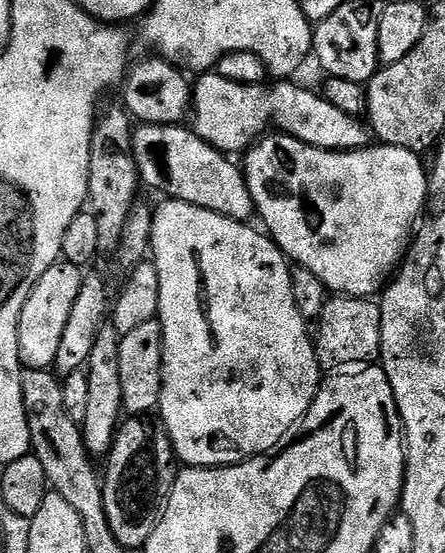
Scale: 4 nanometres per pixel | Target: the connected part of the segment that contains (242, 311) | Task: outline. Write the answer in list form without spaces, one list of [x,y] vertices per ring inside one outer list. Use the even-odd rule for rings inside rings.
[[[168,198],[160,201],[161,205],[153,208],[153,225],[151,226],[151,234],[149,235],[149,243],[151,245],[151,262],[159,270],[159,310],[158,317],[161,321],[161,329],[163,330],[163,366],[161,367],[161,402],[159,405],[160,423],[168,434],[169,440],[173,443],[173,455],[182,465],[190,468],[223,468],[227,464],[239,464],[246,458],[255,456],[264,456],[265,453],[277,447],[296,429],[301,423],[301,419],[307,414],[307,410],[313,404],[313,400],[317,397],[317,391],[320,390],[323,383],[323,369],[321,363],[317,361],[317,349],[315,347],[314,337],[311,335],[310,325],[303,322],[303,314],[299,314],[299,306],[295,306],[295,294],[291,294],[291,264],[284,252],[278,248],[276,242],[272,240],[264,231],[256,232],[249,222],[240,220],[232,220],[218,212],[211,210],[203,210],[203,206],[191,206],[191,202],[183,202],[182,200],[171,200]]]

